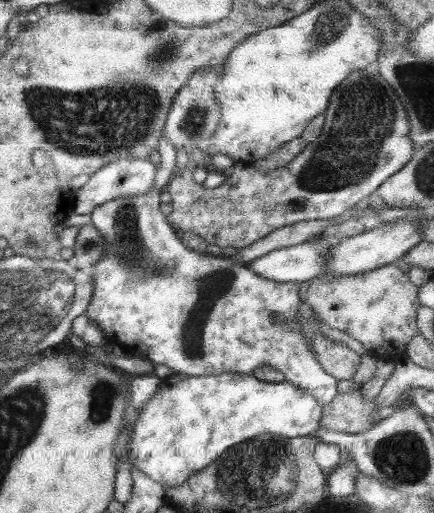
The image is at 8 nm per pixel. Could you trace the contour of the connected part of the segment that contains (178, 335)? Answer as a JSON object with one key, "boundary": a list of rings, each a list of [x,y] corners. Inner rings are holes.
{"boundary":[[[163,135],[158,140],[157,151],[160,155],[160,161],[155,170],[153,187],[148,193],[145,193],[144,195],[135,195],[134,197],[121,197],[120,199],[113,199],[109,202],[97,204],[97,207],[93,208],[93,211],[91,211],[89,223],[93,228],[97,228],[99,234],[103,236],[103,240],[105,240],[105,251],[103,251],[103,257],[101,257],[97,263],[93,263],[93,266],[90,267],[91,278],[93,278],[93,293],[91,293],[89,305],[87,305],[83,314],[99,326],[99,329],[104,333],[108,342],[111,342],[112,344],[120,344],[129,351],[138,346],[142,351],[145,351],[143,352],[143,355],[146,355],[149,358],[148,361],[150,361],[151,364],[157,363],[157,365],[165,365],[165,367],[169,367],[174,373],[189,377],[215,375],[225,372],[251,374],[253,373],[253,369],[257,369],[257,367],[261,367],[262,365],[267,365],[267,367],[279,371],[279,373],[283,375],[285,381],[296,385],[298,389],[307,391],[310,395],[313,395],[313,398],[321,406],[328,403],[336,395],[337,380],[330,375],[327,375],[327,373],[321,369],[317,360],[313,358],[313,352],[311,352],[309,340],[303,336],[301,326],[295,324],[295,315],[298,315],[297,309],[300,304],[298,296],[299,284],[269,281],[269,279],[263,279],[263,277],[255,275],[255,273],[249,271],[245,265],[235,265],[229,257],[220,258],[219,256],[207,255],[206,253],[200,254],[189,247],[185,247],[185,245],[181,243],[178,232],[167,223],[165,216],[163,216],[159,210],[159,196],[165,191],[169,179],[173,177],[175,172],[174,163],[177,151],[169,142],[167,142],[167,138]],[[273,315],[279,315],[279,321],[281,322],[273,322]]]}

